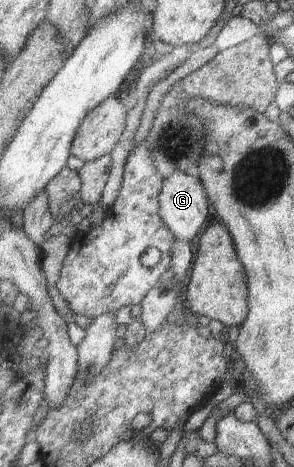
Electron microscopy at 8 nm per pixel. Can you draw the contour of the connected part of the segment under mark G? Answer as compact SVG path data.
M184 171L174 172L165 180L159 203L161 204L161 217L178 239L192 242L208 226L212 204L206 196L206 187L195 175Z

